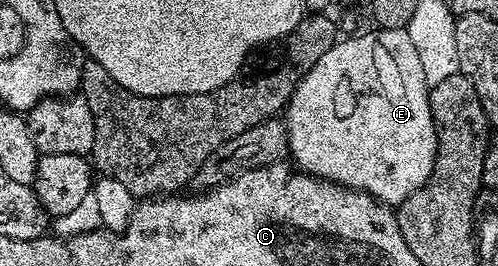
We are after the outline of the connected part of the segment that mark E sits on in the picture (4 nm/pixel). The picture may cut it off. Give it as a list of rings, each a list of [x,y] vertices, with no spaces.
[[[401,27],[373,30],[367,35],[354,35],[351,39],[335,42],[334,47],[328,49],[312,69],[305,71],[294,86],[290,102],[284,108],[290,132],[288,155],[307,175],[355,187],[381,203],[397,205],[428,181],[438,138],[430,112],[430,92],[424,81],[424,69],[420,69],[420,57],[416,57],[409,30]]]

